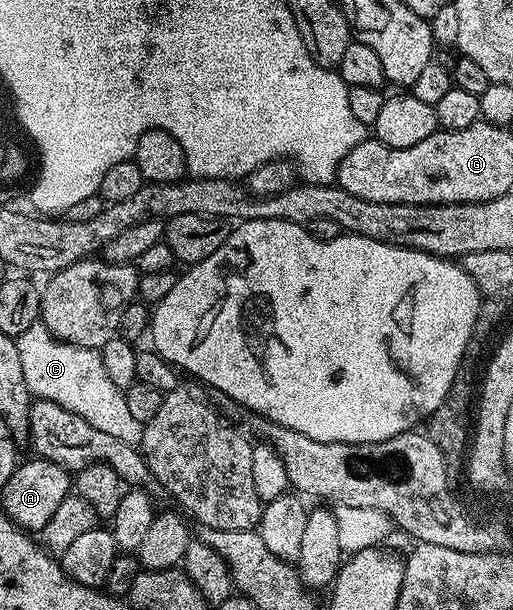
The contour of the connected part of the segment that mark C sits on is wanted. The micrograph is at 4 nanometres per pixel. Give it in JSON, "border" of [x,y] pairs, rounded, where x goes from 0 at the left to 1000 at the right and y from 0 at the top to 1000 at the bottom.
{"border":[[[78,528],[45,541],[45,548],[31,552],[31,561],[45,598],[45,620],[66,651],[115,659],[115,666],[154,679],[154,685],[170,685],[185,705],[216,711],[216,718],[232,718],[257,730],[273,723],[279,697],[271,685],[257,682],[242,641],[228,636],[216,620],[209,620],[191,572],[125,564],[121,557],[107,556],[92,534]]]}

